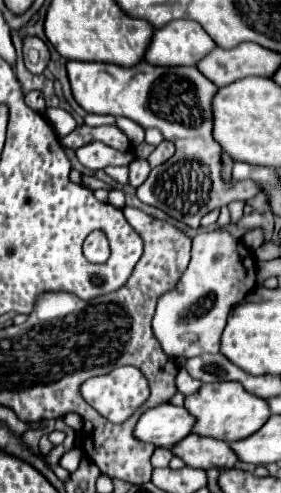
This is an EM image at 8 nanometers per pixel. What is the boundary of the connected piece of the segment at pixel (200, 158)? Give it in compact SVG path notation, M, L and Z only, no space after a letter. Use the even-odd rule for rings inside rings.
M68 61L66 69L74 99L84 111L128 117L144 129L156 127L164 139L176 145L176 155L136 189L142 203L158 207L170 217L198 229L200 219L208 211L220 209L234 199L248 201L262 193L258 181L222 179L222 151L212 137L210 107L218 87L196 67L156 67L140 61L132 69L122 69L120 65L102 65L96 61Z

